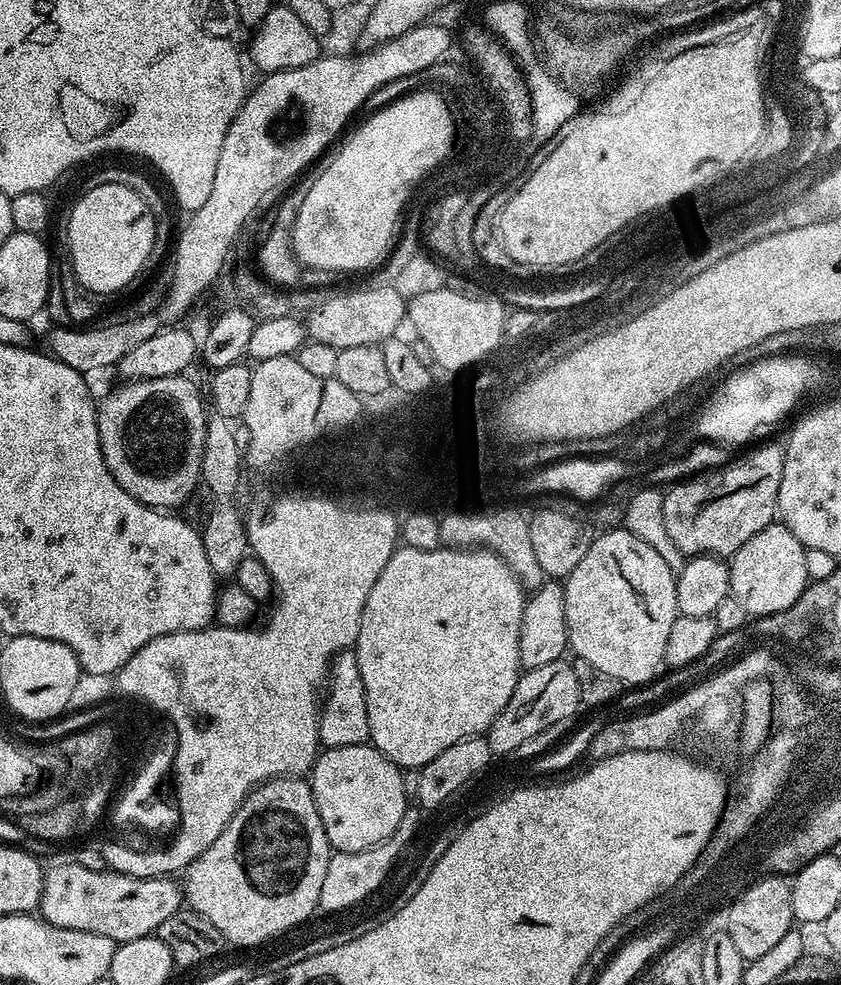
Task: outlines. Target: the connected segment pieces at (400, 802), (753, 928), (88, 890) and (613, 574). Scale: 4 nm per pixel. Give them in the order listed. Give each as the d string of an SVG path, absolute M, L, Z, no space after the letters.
M371 743L324 748L312 766L310 783L314 806L318 806L318 818L322 818L322 830L326 830L328 844L337 852L364 852L367 848L378 846L390 838L394 830L398 830L405 812L410 808L410 799L402 790L401 769L373 748Z
M765 876L749 885L727 905L726 931L730 938L734 938L734 946L738 946L738 954L742 954L746 962L762 958L762 954L768 953L773 946L778 946L778 942L782 942L787 932L793 931L791 893L791 883L785 877Z
M68 862L47 869L38 912L47 924L102 934L117 942L151 936L170 914L181 911L182 888L174 881L139 880L107 870L86 870L86 866Z
M621 526L611 530L601 531L593 539L590 550L586 550L586 558L582 558L582 562L578 562L578 566L574 566L572 573L563 581L569 649L573 653L576 651L575 655L579 659L590 662L590 666L594 666L594 670L602 670L602 674L611 674L612 677L618 678L621 685L639 686L657 679L664 668L666 637L669 636L670 626L674 626L678 615L676 606L676 579L677 573L672 572L670 566L666 566L663 558L651 546L646 546L646 542L642 542L642 538L630 534L627 528Z

